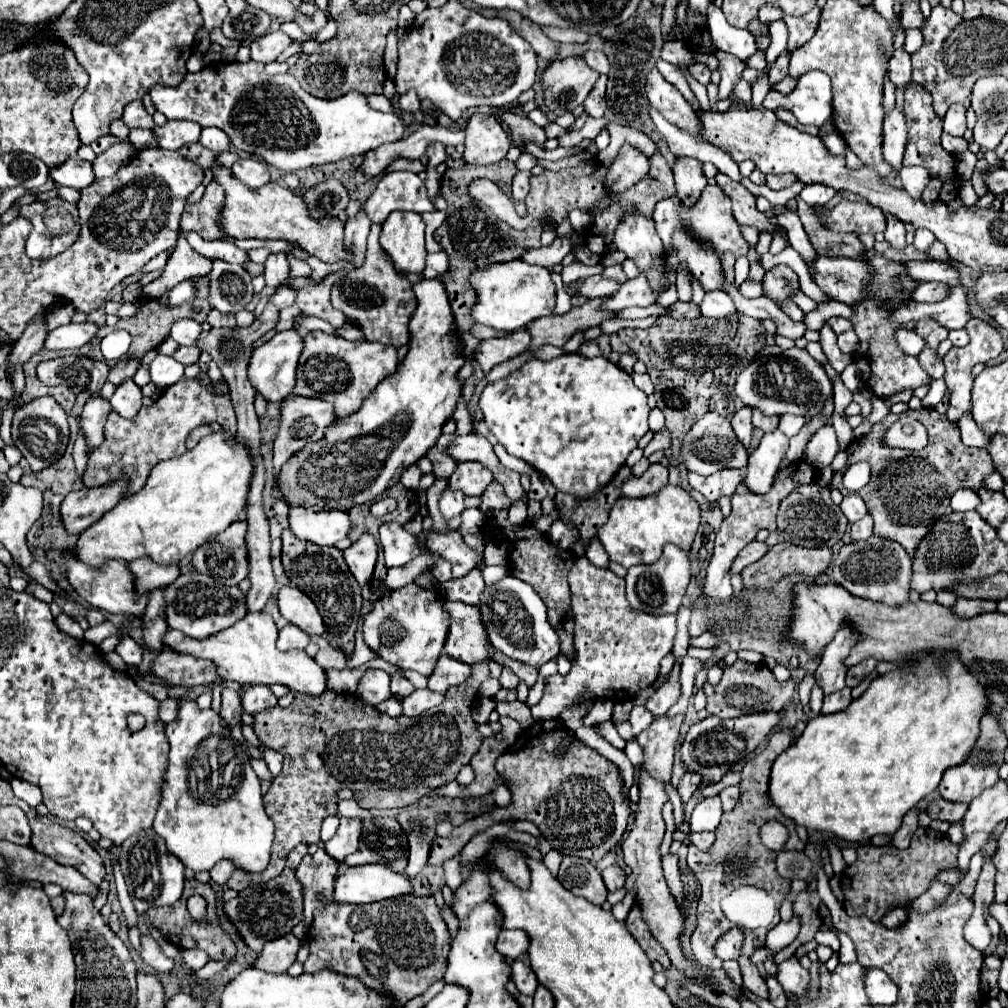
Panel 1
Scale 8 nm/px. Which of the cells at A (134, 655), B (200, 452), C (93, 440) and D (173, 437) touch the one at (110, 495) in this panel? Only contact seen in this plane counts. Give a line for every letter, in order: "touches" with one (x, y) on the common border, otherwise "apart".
A: apart
B: touches (102, 515)
C: apart
D: touches (112, 482)

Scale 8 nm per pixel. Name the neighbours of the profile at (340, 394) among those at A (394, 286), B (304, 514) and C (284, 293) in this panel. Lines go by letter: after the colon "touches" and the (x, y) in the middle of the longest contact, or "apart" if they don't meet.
A: touches (382, 342)
B: apart
C: apart

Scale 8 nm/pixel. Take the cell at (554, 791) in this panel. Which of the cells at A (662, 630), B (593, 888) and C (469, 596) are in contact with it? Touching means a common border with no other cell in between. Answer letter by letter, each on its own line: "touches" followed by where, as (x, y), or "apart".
A: touches (546, 719)
B: touches (579, 857)
C: apart

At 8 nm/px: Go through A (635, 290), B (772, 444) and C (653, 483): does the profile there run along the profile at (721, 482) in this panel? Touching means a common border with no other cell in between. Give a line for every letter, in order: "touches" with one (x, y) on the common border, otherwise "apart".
A: apart
B: touches (743, 478)
C: apart

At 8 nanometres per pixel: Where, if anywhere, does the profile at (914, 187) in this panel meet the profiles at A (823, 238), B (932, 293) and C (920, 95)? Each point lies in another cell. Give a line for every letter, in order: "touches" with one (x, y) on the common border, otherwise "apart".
A: apart
B: apart
C: touches (919, 166)

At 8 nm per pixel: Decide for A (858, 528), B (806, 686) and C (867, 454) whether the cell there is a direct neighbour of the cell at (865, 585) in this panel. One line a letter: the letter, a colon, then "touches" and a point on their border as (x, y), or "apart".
A: touches (863, 539)
B: apart
C: touches (895, 541)

